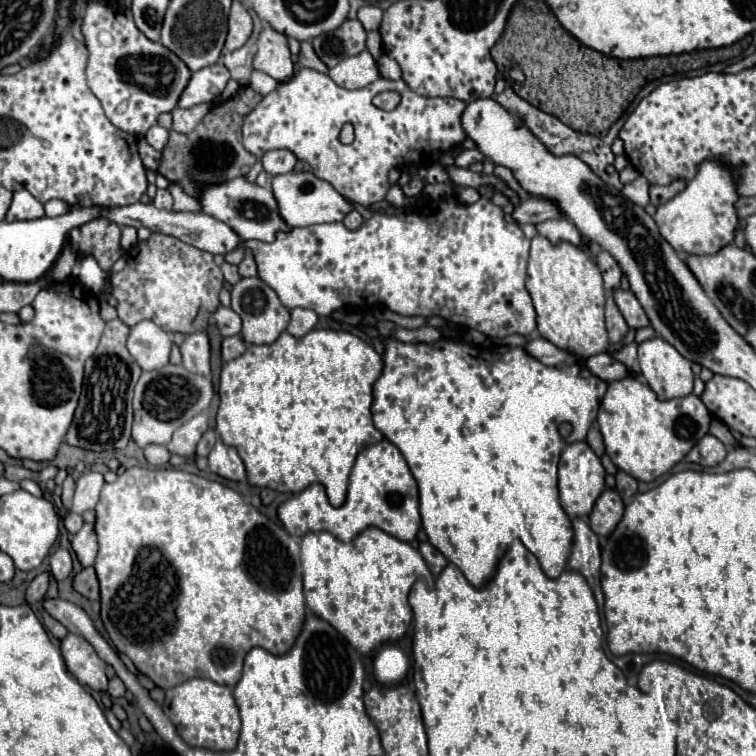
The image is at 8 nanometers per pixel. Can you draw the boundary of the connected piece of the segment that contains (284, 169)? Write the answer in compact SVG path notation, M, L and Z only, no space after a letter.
M277 149L277 151L267 151L261 161L269 175L281 175L293 171L297 157L289 149Z

